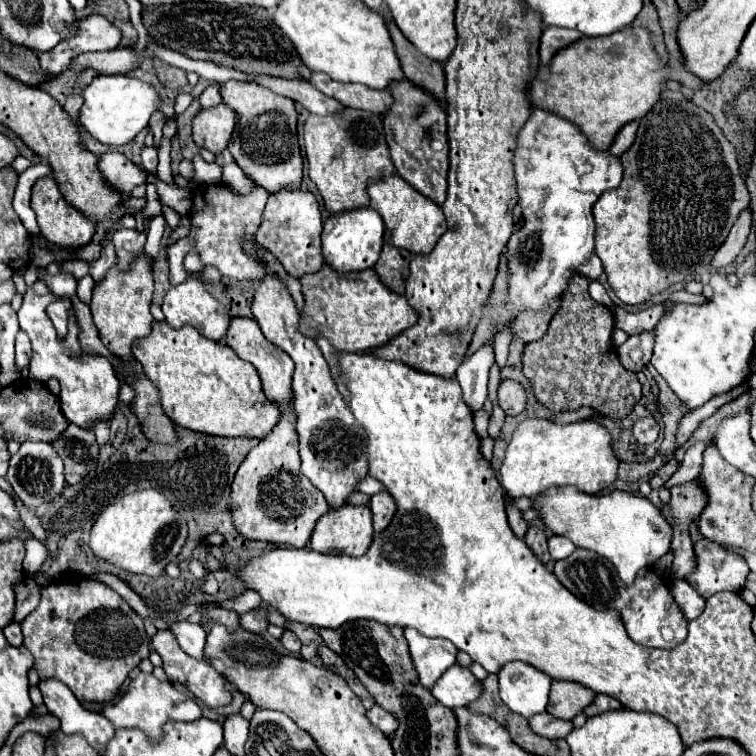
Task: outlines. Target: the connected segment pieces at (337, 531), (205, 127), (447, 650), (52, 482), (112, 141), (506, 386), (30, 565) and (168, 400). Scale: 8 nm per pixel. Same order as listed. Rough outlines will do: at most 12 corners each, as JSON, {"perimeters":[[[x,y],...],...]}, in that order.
{"perimeters":[[[368,506],[326,512],[310,536],[316,552],[362,556],[372,542]],[[226,106],[200,110],[192,122],[198,148],[220,154],[236,114]],[[404,628],[418,682],[430,690],[452,664],[450,640]],[[24,442],[6,480],[28,508],[58,498],[64,464],[52,444]],[[130,76],[84,88],[78,122],[98,142],[128,144],[160,108]],[[514,380],[498,386],[498,406],[506,416],[526,408],[526,392]],[[32,536],[26,544],[24,574],[32,576],[48,556]],[[154,322],[132,352],[164,412],[262,440],[282,416],[256,368],[192,326]]]}

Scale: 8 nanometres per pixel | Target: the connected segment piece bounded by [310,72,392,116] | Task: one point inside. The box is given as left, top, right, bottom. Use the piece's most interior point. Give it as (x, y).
(358, 96)

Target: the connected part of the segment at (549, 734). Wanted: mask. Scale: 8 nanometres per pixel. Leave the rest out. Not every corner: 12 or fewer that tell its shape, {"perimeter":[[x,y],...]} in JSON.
{"perimeter":[[548,712],[528,718],[532,732],[544,738],[564,738],[572,722]]}

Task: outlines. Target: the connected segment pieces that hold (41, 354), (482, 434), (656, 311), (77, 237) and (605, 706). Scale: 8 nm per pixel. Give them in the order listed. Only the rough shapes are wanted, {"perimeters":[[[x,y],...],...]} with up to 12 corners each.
{"perimeters":[[[36,280],[18,310],[30,336],[30,378],[58,378],[70,422],[112,418],[120,380],[108,358],[80,346],[74,308],[58,336]],[[484,410],[474,414],[474,432],[486,438],[488,416]],[[664,306],[636,314],[616,314],[616,326],[626,334],[652,330]],[[52,178],[32,186],[40,234],[60,248],[90,244],[96,226]],[[598,694],[588,708],[586,716],[596,716],[608,710],[622,708],[616,700]]]}

